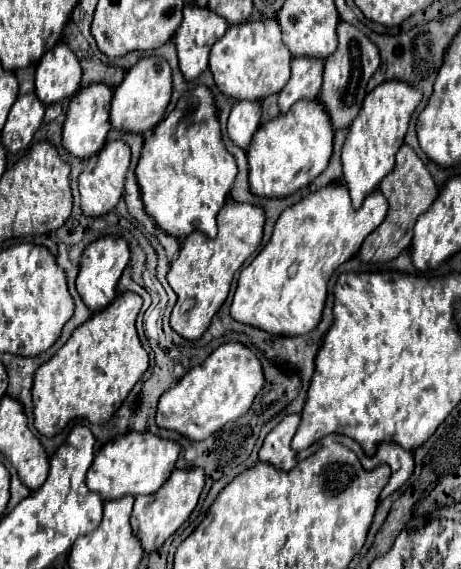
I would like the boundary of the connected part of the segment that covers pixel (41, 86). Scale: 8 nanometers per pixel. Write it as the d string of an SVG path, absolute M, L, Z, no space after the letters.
M60 42L56 44L36 66L36 96L46 104L62 102L64 98L72 98L82 80L82 68L78 58L70 48Z

